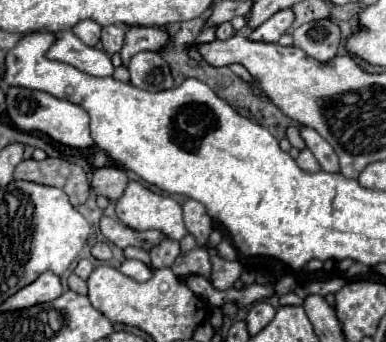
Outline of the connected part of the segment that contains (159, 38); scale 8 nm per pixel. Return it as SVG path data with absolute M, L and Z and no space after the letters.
M135 26L135 28L127 30L123 50L119 52L121 60L123 60L123 66L127 68L131 56L135 56L137 52L143 52L143 50L157 52L157 50L161 50L163 42L167 42L167 34L163 34L161 28L141 28L141 26Z

